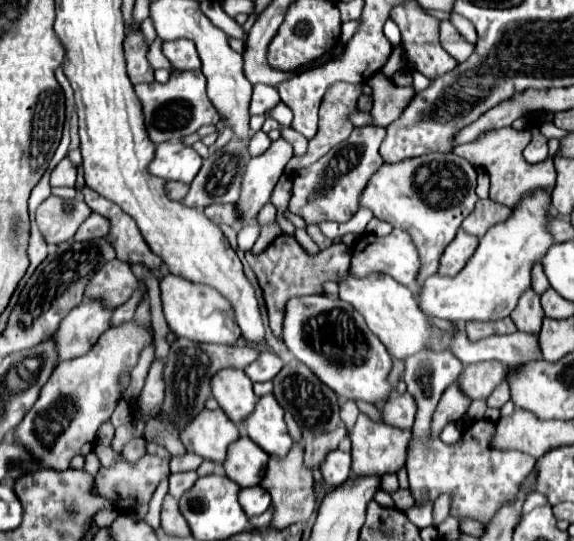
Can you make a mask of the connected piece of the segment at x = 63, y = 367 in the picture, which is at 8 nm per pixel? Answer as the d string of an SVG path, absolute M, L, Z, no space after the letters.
M131 319L127 323L107 329L99 337L95 347L91 347L89 353L77 359L59 363L51 379L43 385L39 403L35 403L35 407L31 407L31 411L23 417L23 423L19 423L17 441L27 445L27 449L31 449L31 453L39 461L43 461L47 467L53 467L53 469L67 469L75 455L87 455L95 445L95 435L99 427L111 417L113 409L121 399L121 375L131 371L137 365L139 353L151 343L153 343L153 329L147 325L139 325L135 319Z

